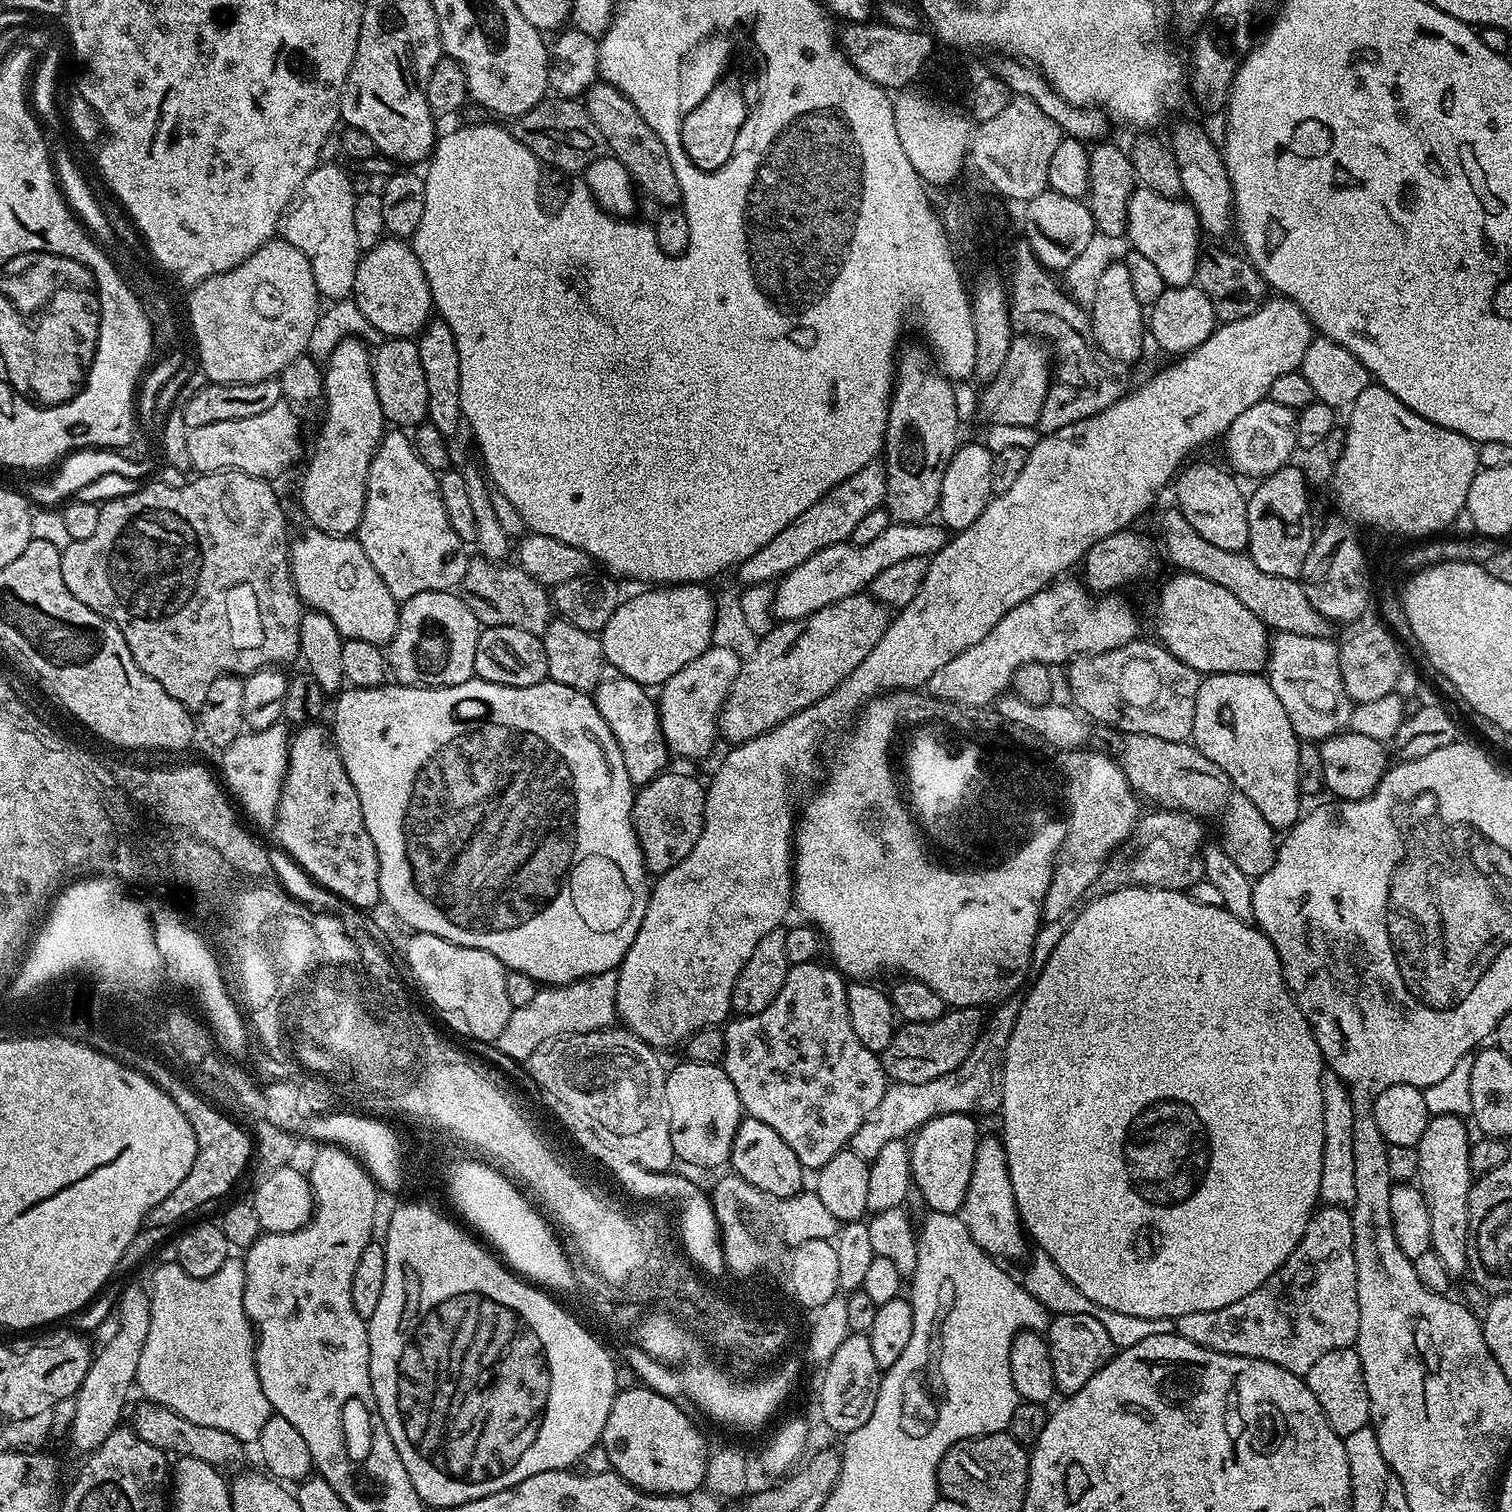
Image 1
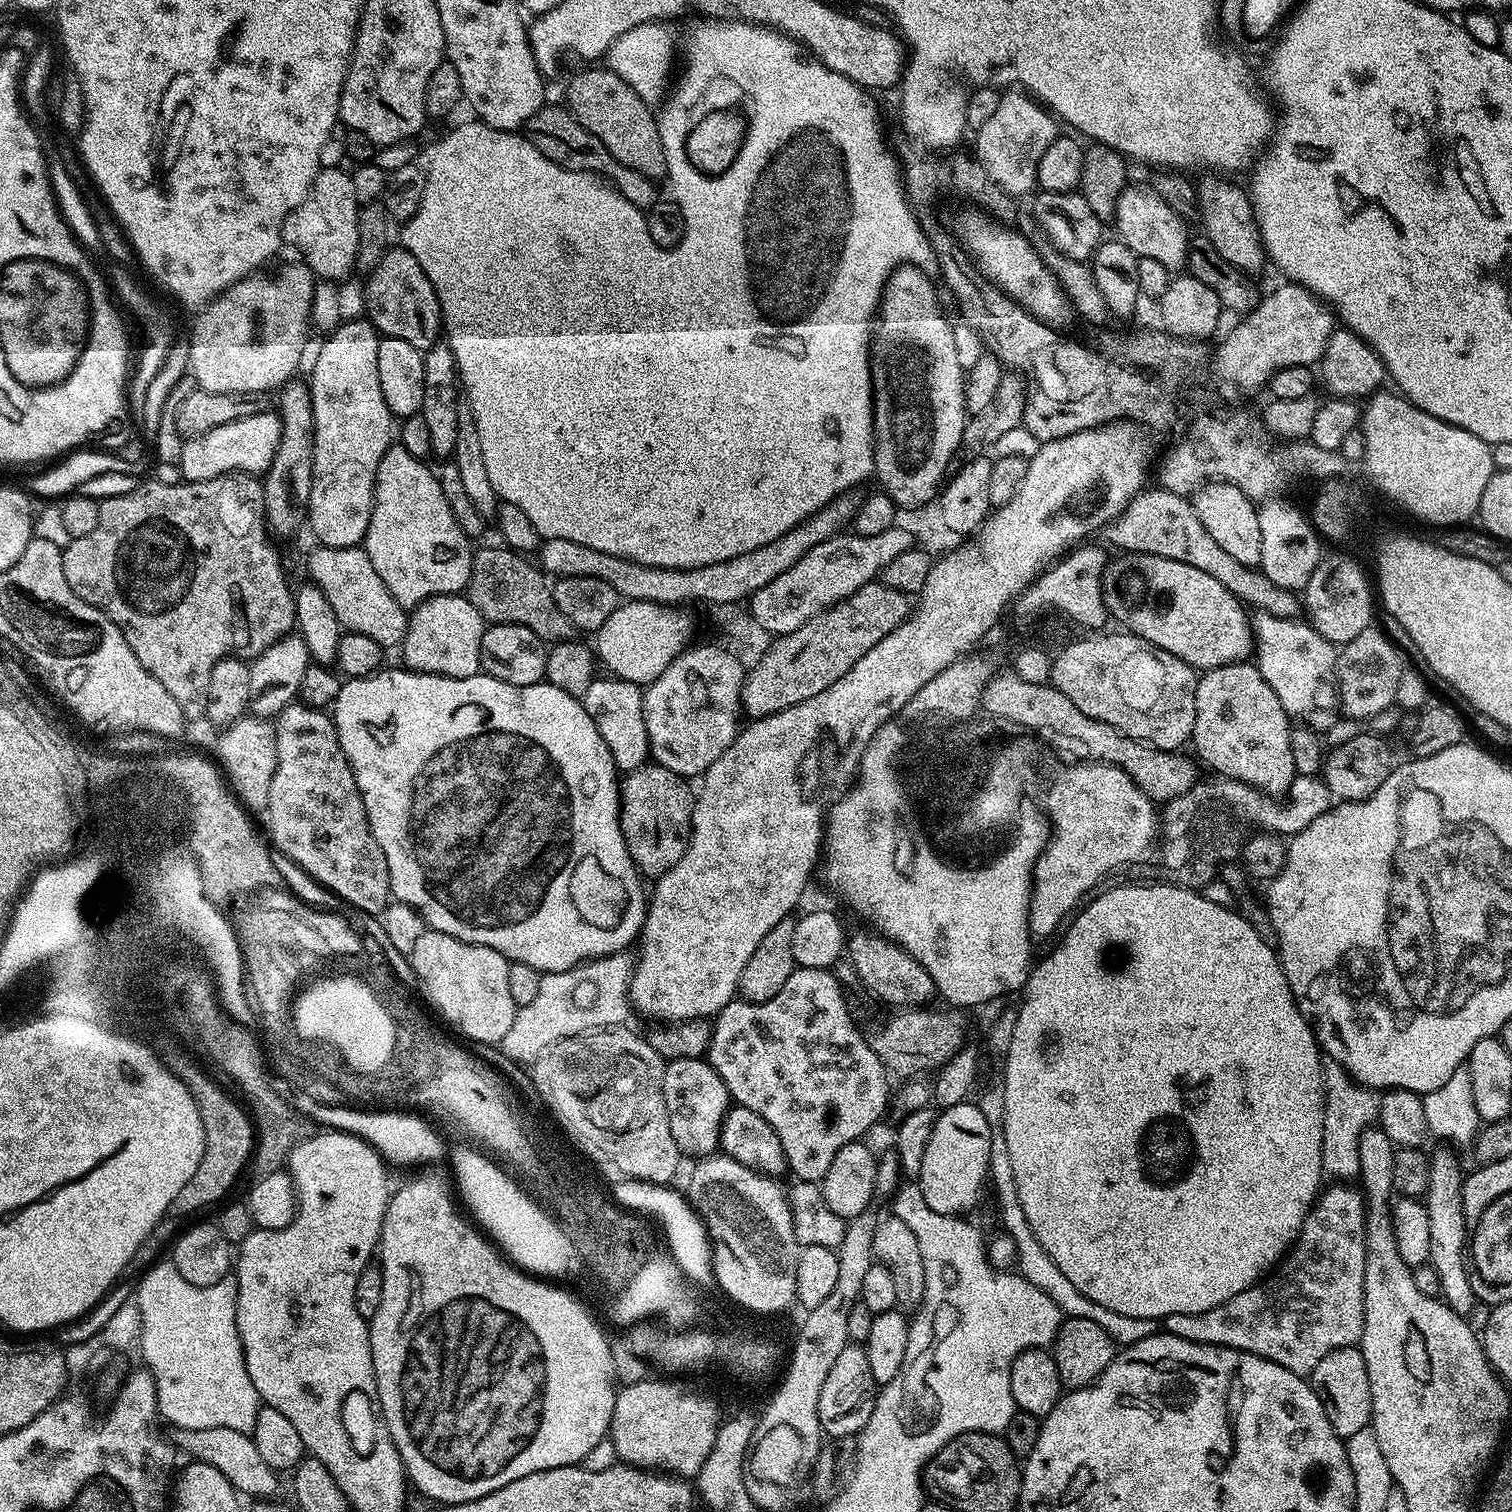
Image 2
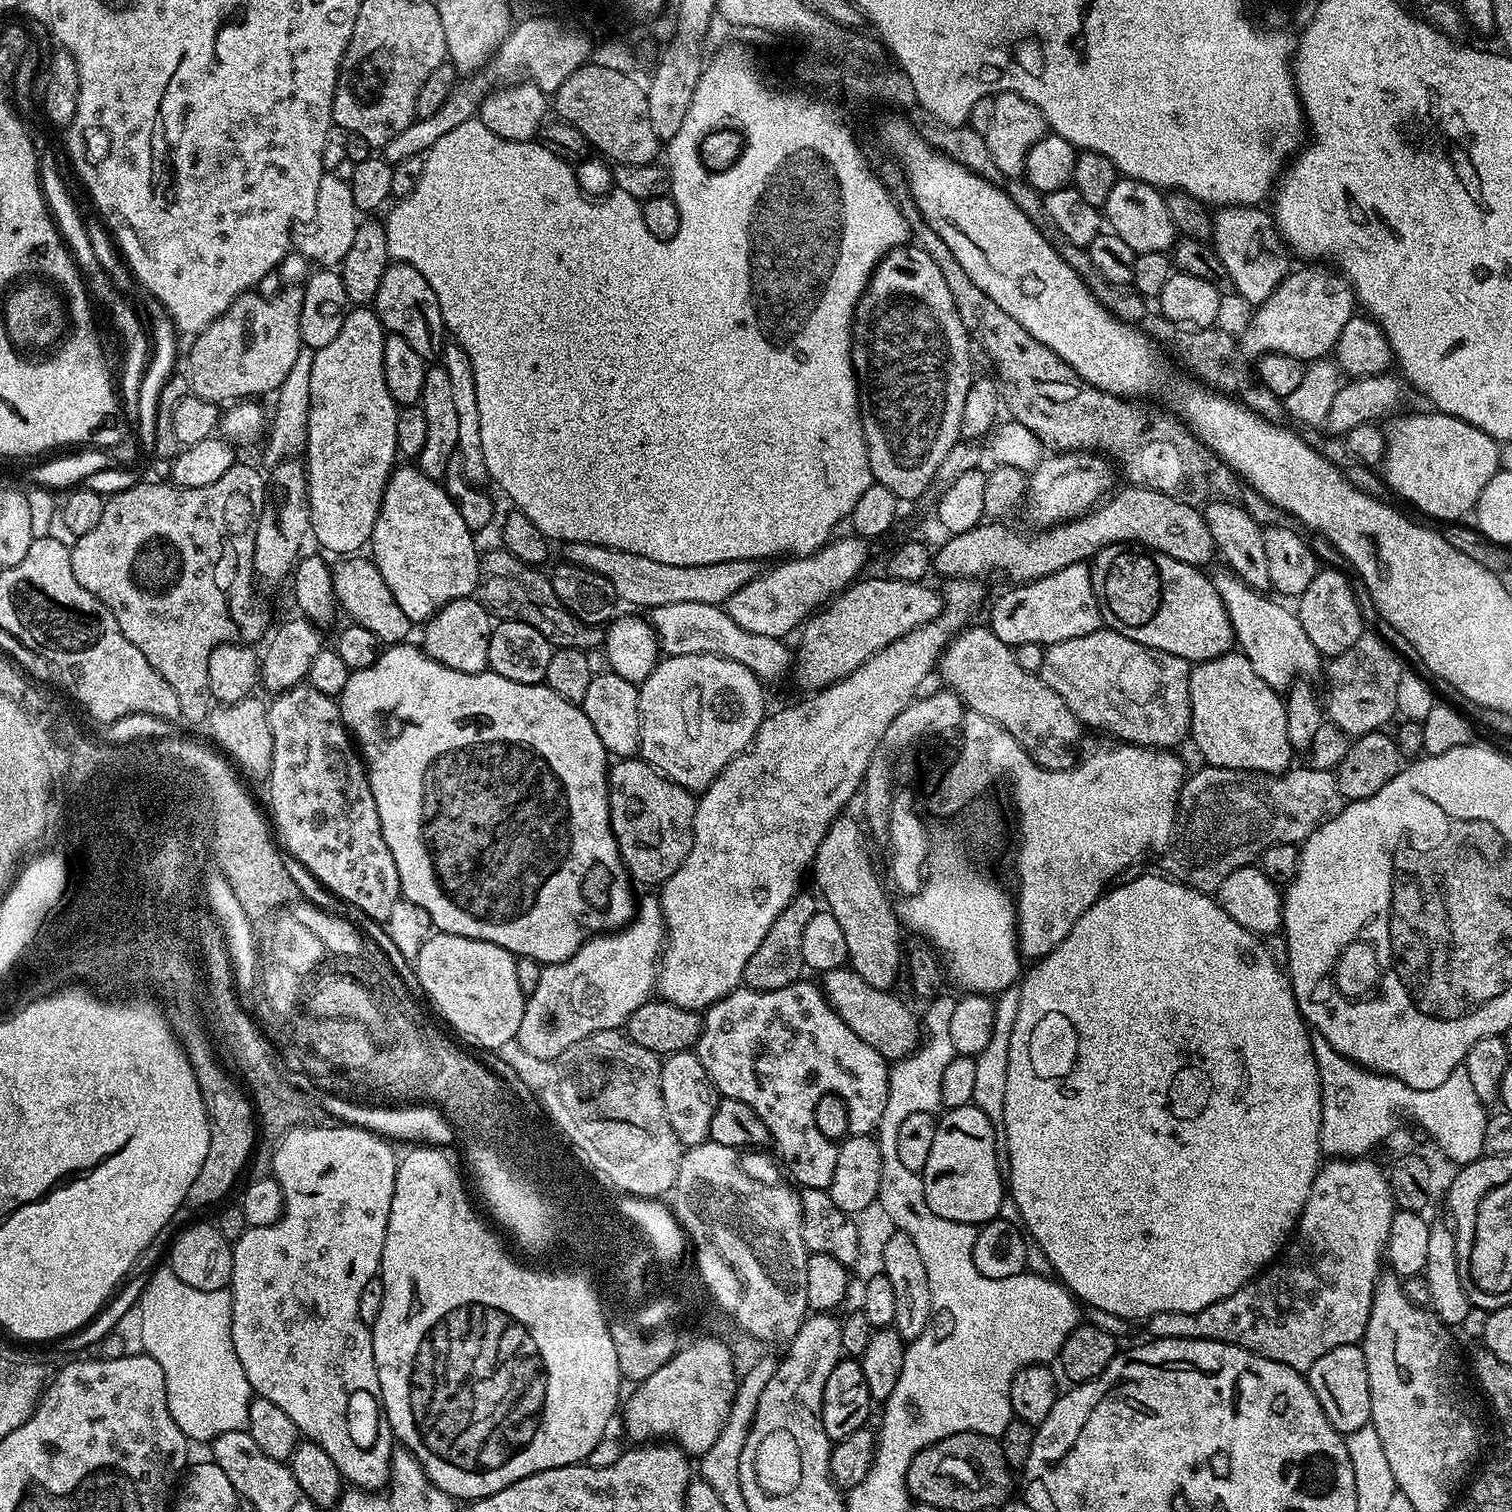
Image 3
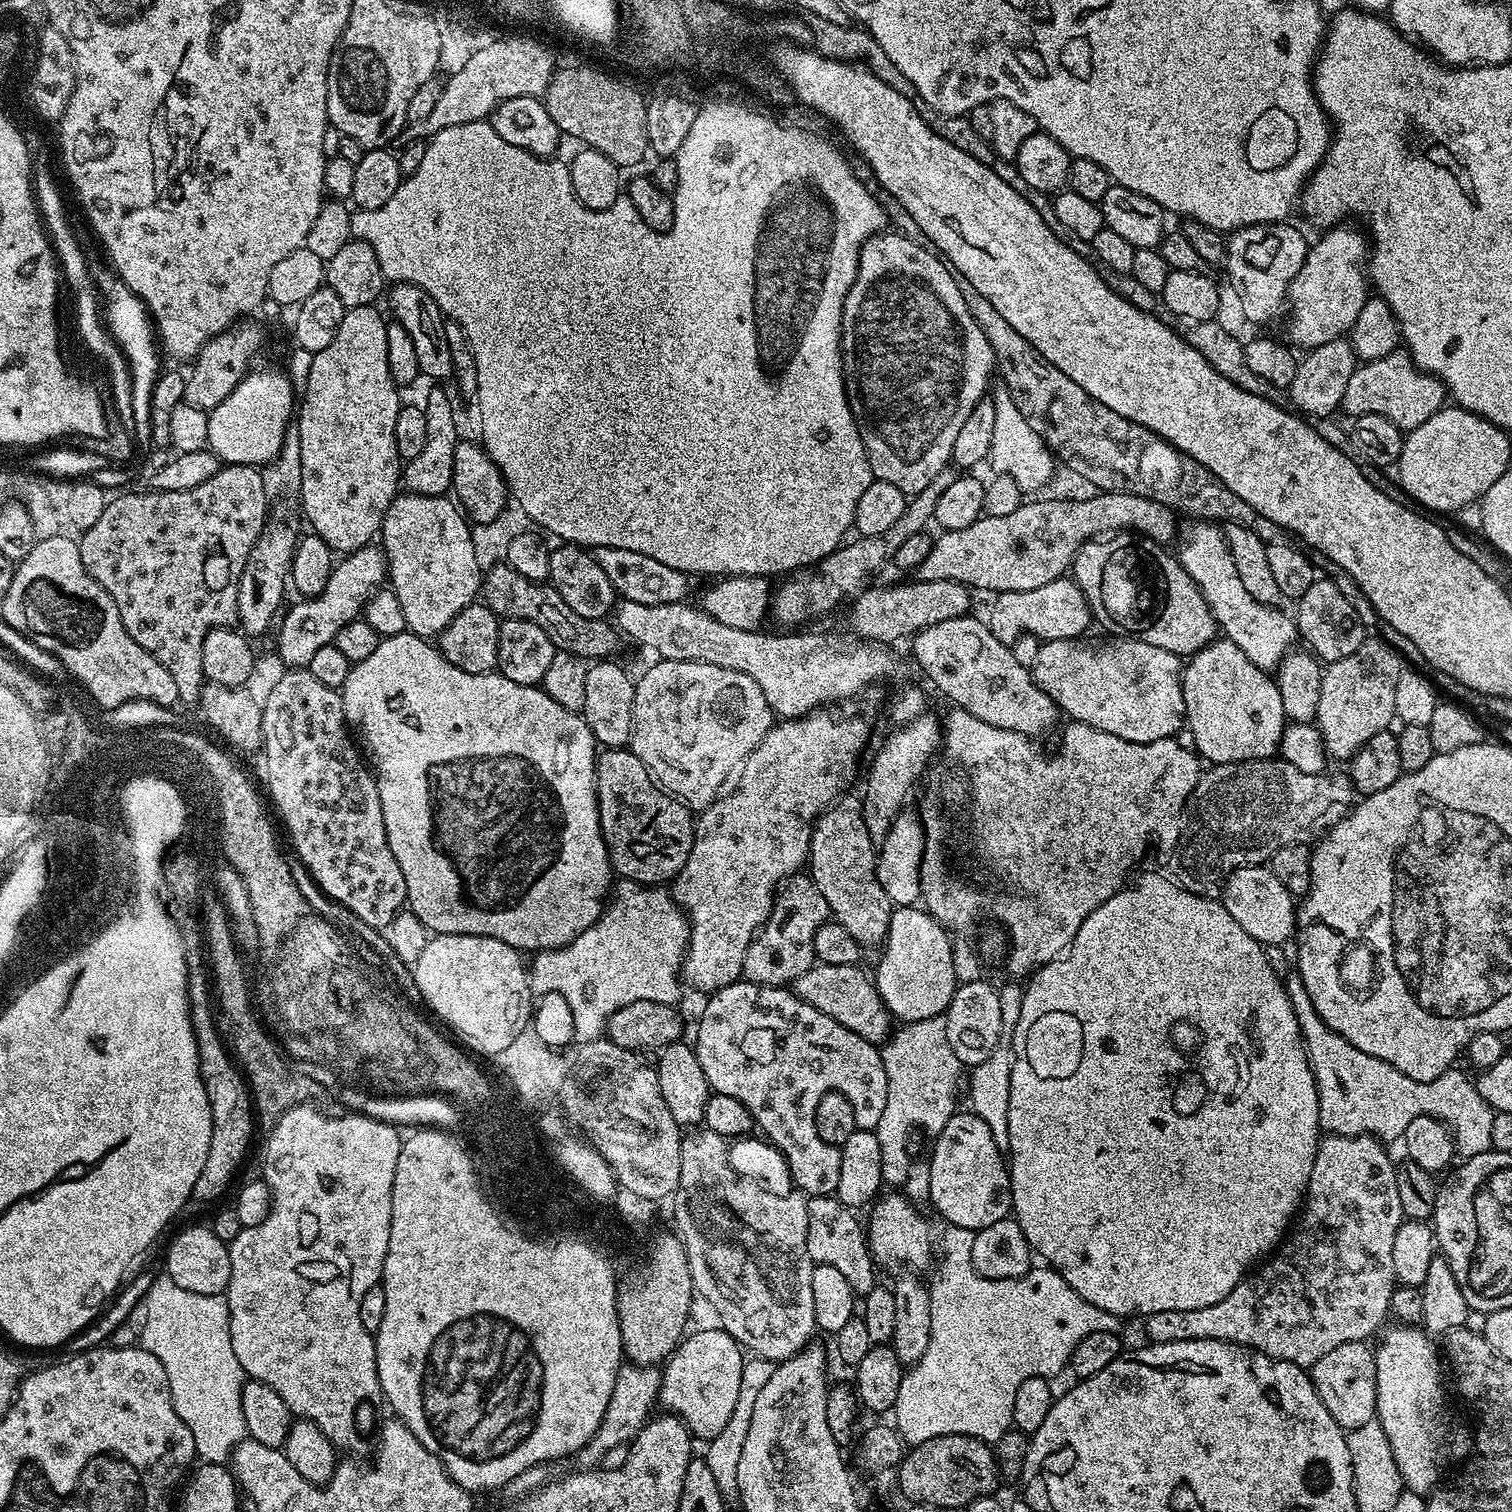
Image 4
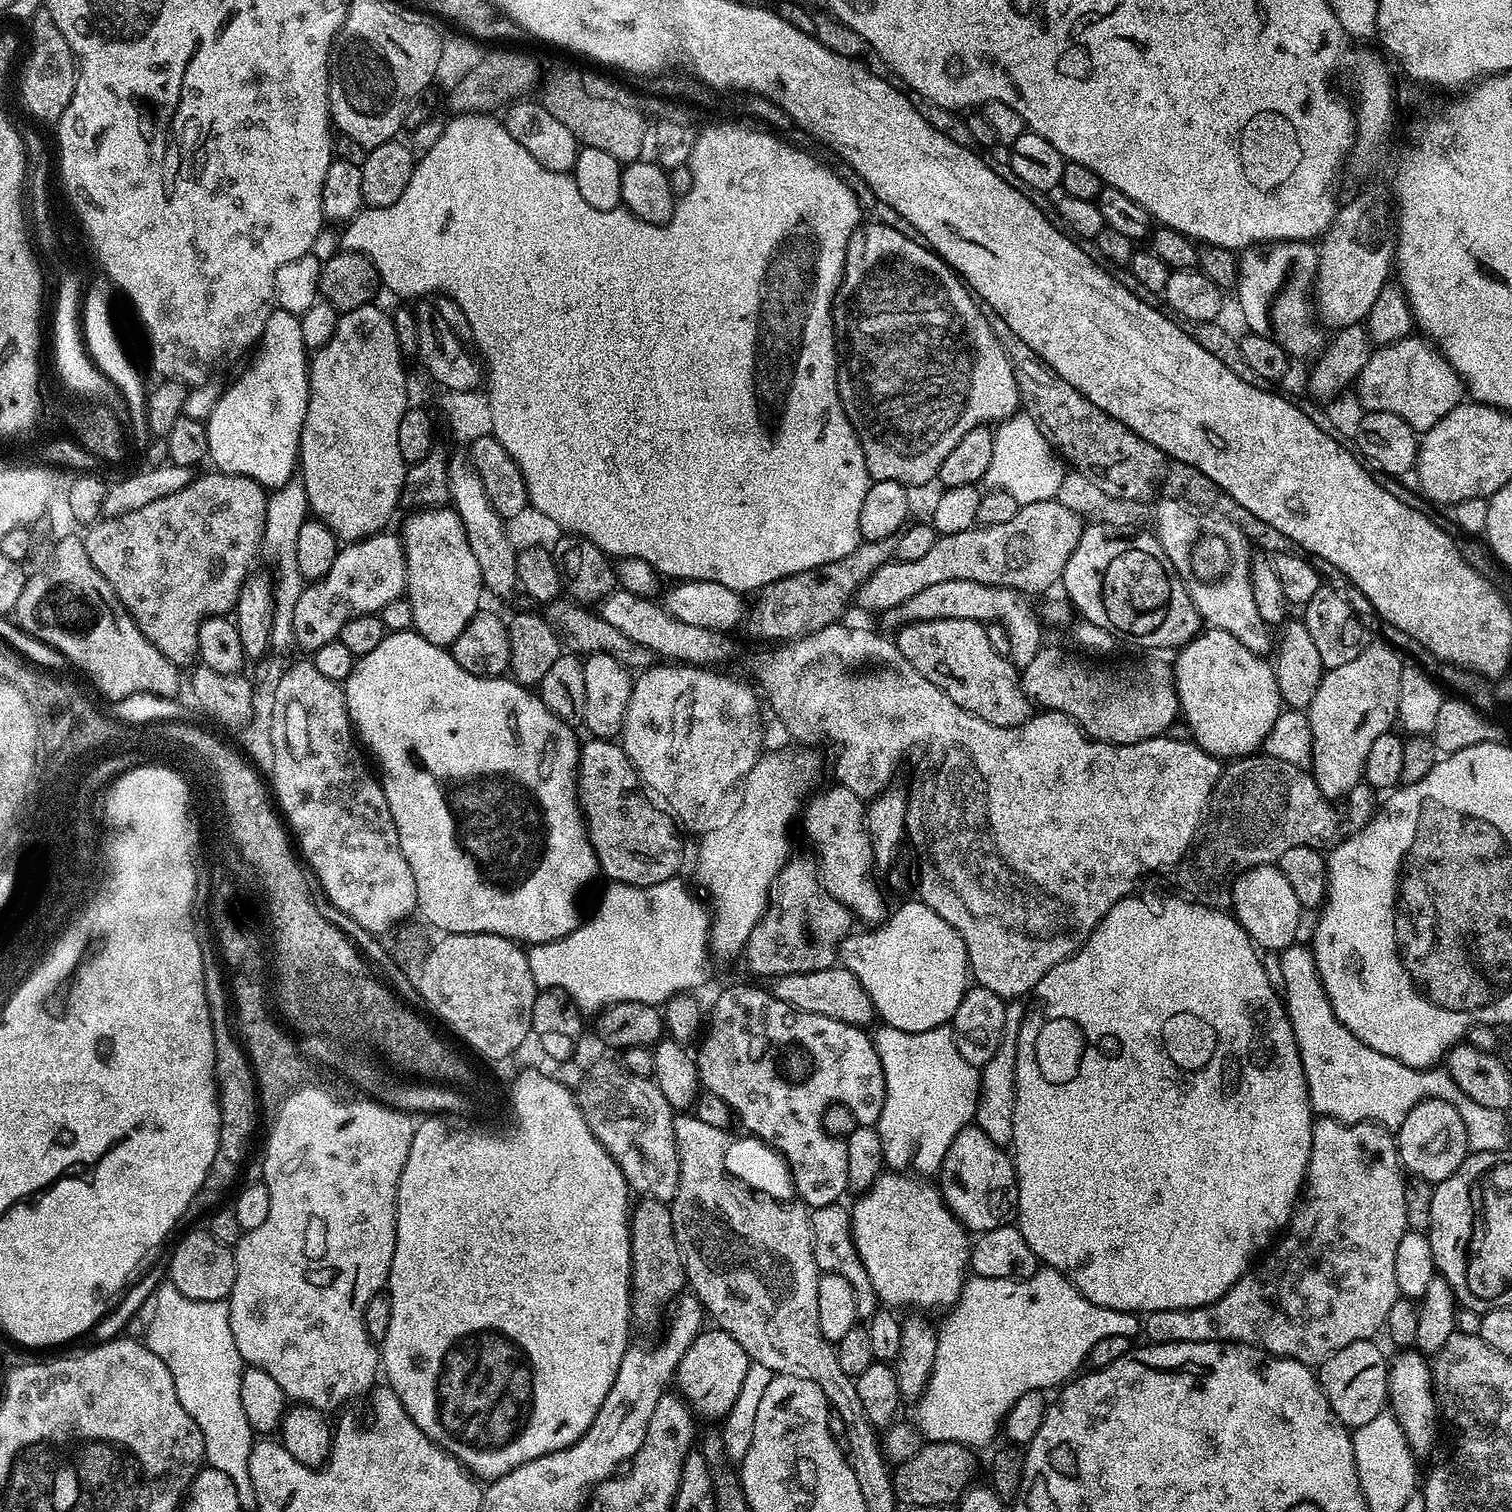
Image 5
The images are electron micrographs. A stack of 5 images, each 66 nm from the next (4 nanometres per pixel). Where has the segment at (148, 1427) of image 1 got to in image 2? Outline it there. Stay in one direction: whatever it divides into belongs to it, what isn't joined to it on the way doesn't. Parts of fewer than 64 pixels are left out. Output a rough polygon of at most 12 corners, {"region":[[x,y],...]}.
{"region":[[226,1426],[172,1428],[193,1461],[214,1466],[252,1498],[272,1498],[281,1477],[251,1435]]}

